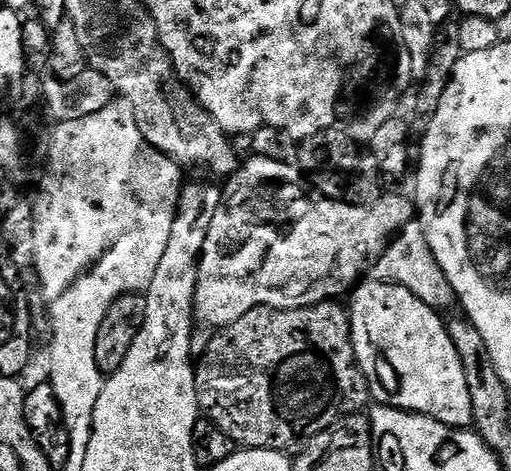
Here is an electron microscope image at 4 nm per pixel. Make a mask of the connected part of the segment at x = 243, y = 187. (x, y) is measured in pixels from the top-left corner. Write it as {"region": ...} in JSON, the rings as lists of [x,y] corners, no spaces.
{"region":[[[252,154],[250,158],[244,158],[240,162],[235,174],[224,182],[227,184],[222,184],[222,198],[220,198],[217,209],[213,213],[213,221],[209,221],[209,231],[205,237],[203,251],[199,254],[199,276],[195,285],[193,315],[198,322],[200,319],[205,326],[211,327],[210,329],[218,329],[220,327],[228,327],[233,321],[245,317],[245,313],[249,313],[254,307],[271,307],[274,311],[288,311],[289,309],[297,309],[298,307],[312,307],[317,303],[326,303],[334,300],[336,297],[339,297],[342,291],[344,293],[350,292],[356,284],[363,280],[396,283],[399,287],[409,289],[421,301],[425,301],[425,305],[436,309],[444,309],[443,307],[451,306],[454,308],[456,306],[455,290],[449,285],[449,281],[441,269],[441,265],[437,265],[437,261],[429,249],[429,241],[425,241],[425,233],[423,232],[423,226],[418,221],[415,204],[408,196],[406,199],[403,195],[385,193],[373,206],[358,207],[344,201],[342,198],[339,198],[340,200],[330,199],[327,196],[330,194],[320,193],[315,189],[306,191],[303,188],[305,176],[295,163],[273,161],[269,157],[261,157],[257,154]]]}

